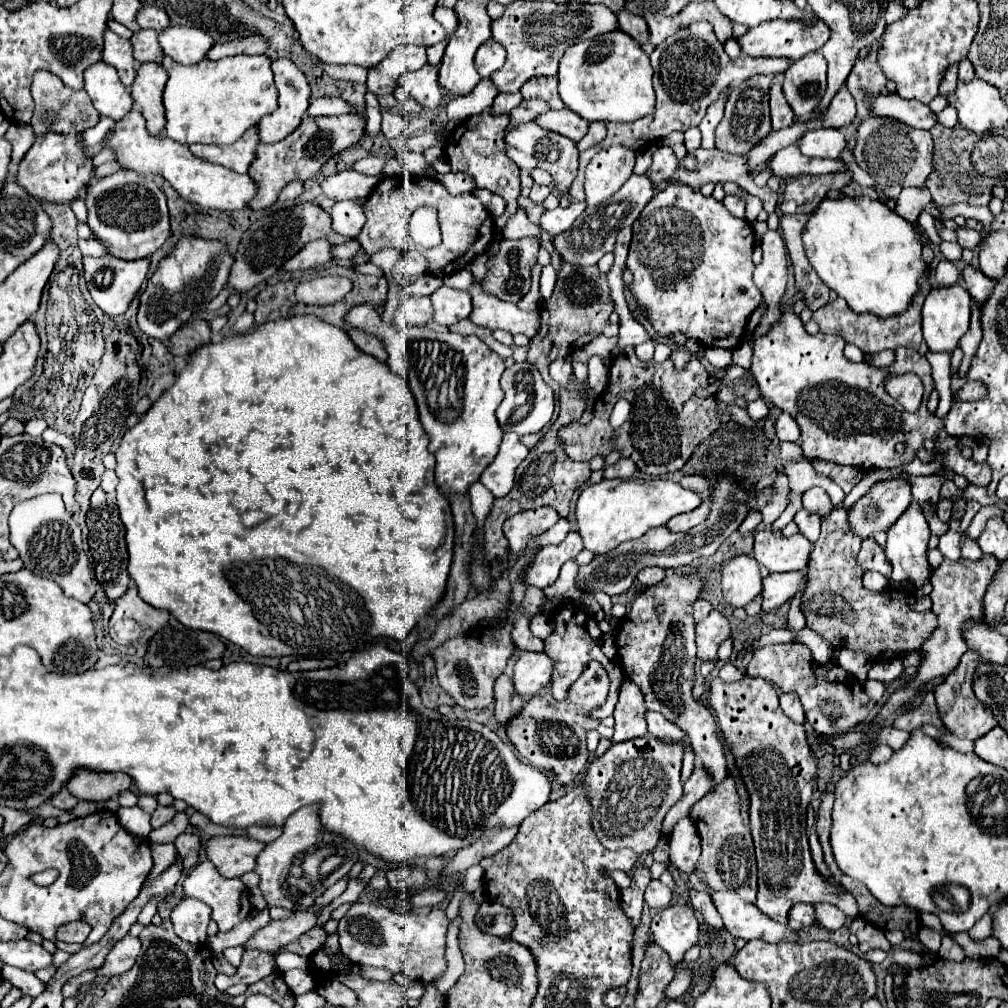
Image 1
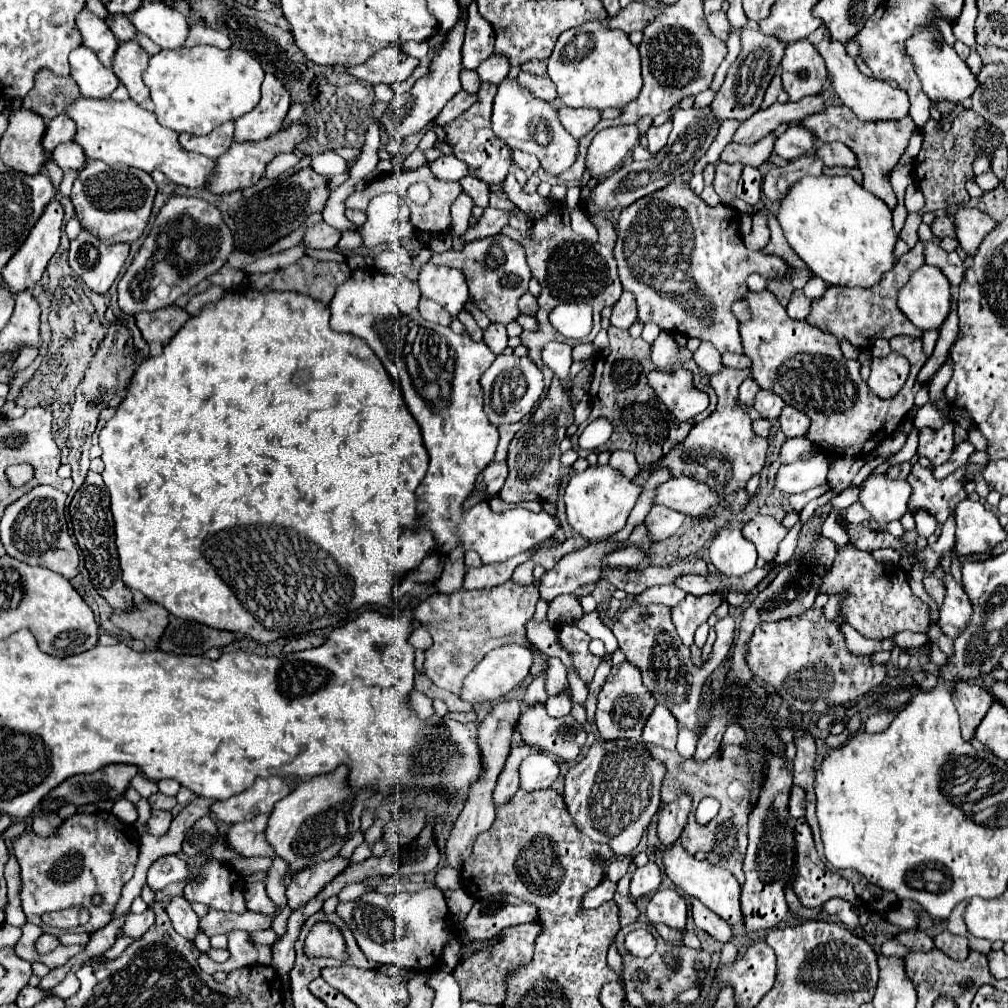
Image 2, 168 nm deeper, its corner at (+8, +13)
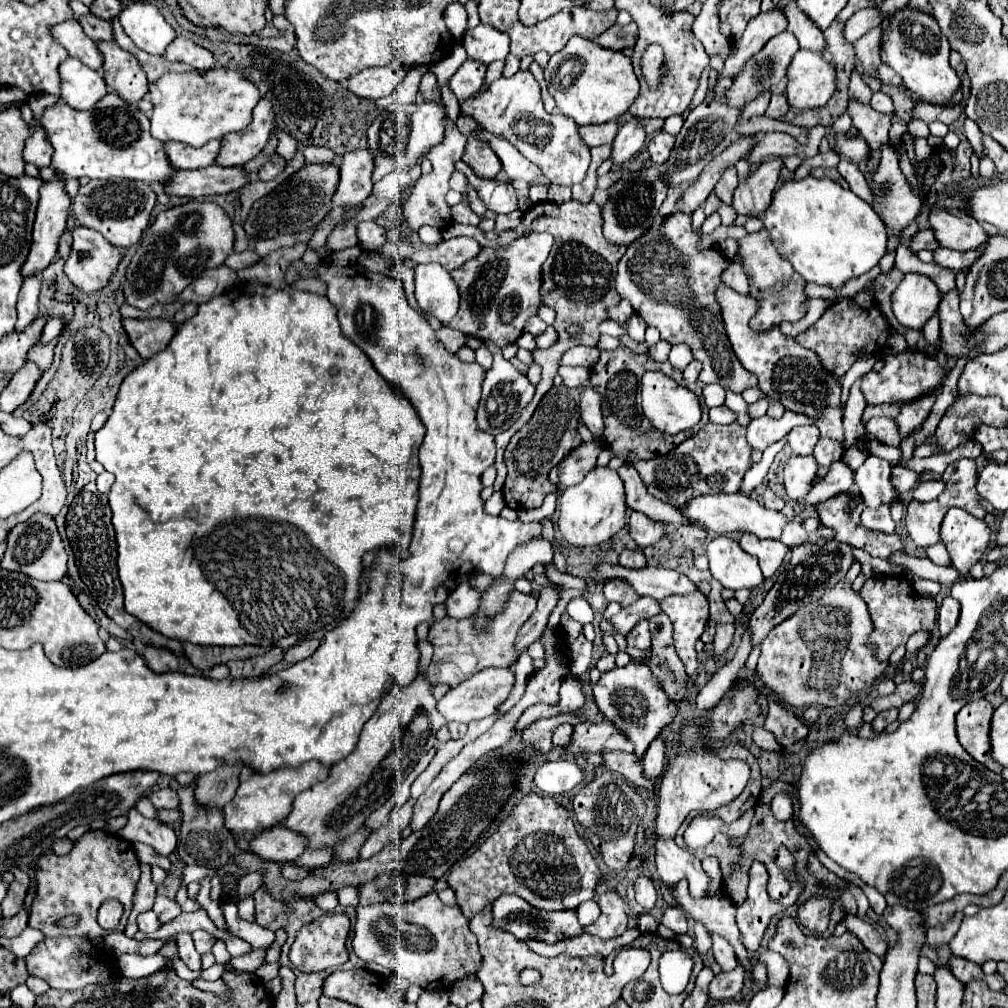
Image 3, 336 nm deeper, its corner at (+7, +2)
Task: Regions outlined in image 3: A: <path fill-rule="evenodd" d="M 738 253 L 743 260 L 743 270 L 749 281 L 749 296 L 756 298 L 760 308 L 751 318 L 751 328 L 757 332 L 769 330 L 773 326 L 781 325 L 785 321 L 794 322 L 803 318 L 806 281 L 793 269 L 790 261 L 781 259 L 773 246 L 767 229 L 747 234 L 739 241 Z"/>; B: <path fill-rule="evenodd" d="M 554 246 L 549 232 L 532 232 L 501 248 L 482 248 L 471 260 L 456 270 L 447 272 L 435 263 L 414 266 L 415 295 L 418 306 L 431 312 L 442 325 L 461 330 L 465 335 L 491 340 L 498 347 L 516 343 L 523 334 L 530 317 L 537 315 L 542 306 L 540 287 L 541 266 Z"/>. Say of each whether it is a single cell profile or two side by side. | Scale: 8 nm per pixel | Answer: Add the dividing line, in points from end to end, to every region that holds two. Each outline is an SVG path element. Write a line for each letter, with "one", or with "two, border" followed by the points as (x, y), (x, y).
A: one
B: two, border (449, 272), (458, 286), (459, 294), (459, 305), (449, 324)

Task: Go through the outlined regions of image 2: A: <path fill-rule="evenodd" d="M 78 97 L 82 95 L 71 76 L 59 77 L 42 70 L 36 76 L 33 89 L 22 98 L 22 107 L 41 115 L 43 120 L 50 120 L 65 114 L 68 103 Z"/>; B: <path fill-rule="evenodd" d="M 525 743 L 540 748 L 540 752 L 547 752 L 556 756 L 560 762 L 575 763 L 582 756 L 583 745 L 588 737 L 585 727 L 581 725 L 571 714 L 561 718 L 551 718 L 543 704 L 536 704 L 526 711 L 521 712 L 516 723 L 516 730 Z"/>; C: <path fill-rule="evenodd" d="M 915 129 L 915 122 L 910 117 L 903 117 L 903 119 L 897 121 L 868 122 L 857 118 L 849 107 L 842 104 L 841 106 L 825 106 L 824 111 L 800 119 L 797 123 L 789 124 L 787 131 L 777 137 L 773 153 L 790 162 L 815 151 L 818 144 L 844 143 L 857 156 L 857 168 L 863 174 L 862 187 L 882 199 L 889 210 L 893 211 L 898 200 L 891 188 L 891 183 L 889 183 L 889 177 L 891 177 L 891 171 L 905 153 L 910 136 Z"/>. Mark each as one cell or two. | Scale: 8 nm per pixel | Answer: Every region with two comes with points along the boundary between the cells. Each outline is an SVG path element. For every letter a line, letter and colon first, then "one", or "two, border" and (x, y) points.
A: one
B: one
C: two, border (797, 124), (807, 129), (813, 135), (817, 144)

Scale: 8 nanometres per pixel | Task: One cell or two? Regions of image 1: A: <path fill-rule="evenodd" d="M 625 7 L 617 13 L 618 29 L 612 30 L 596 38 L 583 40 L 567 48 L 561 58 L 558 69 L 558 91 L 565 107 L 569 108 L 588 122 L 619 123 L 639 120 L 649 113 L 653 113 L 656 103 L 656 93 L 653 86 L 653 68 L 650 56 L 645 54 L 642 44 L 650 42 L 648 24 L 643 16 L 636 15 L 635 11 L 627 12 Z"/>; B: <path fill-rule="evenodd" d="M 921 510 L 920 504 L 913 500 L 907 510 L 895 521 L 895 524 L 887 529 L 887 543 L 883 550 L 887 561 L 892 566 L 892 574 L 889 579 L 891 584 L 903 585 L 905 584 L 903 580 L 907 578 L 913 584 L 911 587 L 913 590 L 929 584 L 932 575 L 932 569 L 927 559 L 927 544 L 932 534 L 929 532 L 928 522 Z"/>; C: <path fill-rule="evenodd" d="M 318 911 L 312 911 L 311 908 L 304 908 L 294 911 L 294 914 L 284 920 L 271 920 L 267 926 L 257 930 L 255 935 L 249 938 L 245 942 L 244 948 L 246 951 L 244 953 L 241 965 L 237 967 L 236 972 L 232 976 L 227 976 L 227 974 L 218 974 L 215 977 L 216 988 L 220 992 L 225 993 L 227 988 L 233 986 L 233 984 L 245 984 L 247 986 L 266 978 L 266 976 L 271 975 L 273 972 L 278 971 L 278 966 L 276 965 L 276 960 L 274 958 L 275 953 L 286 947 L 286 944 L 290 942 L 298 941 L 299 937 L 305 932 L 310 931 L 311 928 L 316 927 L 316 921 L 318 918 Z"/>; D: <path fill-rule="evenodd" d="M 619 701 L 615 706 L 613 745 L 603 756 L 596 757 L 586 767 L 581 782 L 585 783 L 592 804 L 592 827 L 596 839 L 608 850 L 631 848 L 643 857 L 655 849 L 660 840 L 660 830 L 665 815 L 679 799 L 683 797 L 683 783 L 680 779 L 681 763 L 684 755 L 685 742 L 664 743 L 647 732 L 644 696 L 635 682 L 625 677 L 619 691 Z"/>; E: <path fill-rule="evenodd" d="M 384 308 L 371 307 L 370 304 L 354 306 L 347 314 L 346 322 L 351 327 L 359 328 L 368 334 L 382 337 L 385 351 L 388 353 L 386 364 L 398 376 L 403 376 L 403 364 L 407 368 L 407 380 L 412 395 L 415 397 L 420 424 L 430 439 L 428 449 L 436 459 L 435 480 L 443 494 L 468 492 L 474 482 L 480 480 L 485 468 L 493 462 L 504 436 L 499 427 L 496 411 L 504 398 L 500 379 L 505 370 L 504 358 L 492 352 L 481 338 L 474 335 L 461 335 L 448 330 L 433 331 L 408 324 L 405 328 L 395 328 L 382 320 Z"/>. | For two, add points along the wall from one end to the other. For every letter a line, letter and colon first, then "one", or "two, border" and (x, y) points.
A: two, border (618, 29), (626, 32), (640, 45)
B: one
C: two, border (246, 949), (256, 948), (274, 954)
D: two, border (647, 734), (630, 739), (613, 743)
E: one

